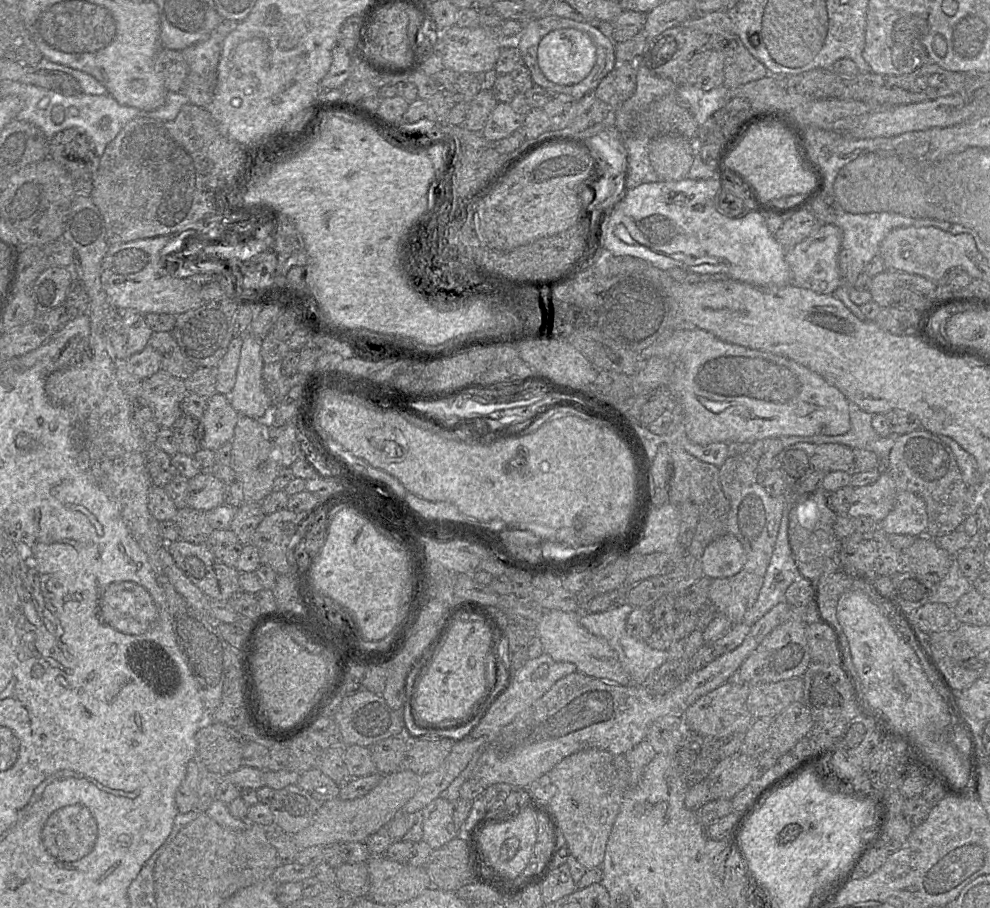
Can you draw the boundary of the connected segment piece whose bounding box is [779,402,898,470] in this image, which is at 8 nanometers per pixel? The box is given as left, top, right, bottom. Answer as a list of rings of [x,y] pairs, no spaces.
[[[850,402],[850,430],[842,435],[825,436],[815,435],[809,437],[788,436],[779,438],[784,448],[801,443],[811,444],[841,444],[851,448],[867,449],[874,452],[881,463],[881,469],[887,470],[887,459],[895,443],[896,436],[880,437],[871,425],[872,414],[862,410],[855,403]]]

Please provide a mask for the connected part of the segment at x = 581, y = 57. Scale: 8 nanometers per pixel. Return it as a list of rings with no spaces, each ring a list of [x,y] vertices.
[[[574,28],[557,29],[546,34],[538,44],[537,61],[544,76],[558,85],[573,85],[582,81],[596,61],[596,45],[585,32]]]

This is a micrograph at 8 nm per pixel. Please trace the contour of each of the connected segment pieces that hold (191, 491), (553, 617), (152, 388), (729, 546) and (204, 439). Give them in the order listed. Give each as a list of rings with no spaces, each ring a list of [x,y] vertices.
[[[198,474],[188,480],[187,506],[202,512],[223,504],[224,485],[214,474]]]
[[[560,610],[543,611],[541,619],[540,619],[539,623],[536,626],[536,628],[534,630],[534,633],[539,637],[539,639],[542,643],[543,652],[547,653],[555,661],[572,663],[576,666],[576,669],[577,669],[578,672],[583,673],[583,674],[588,675],[588,676],[592,676],[592,677],[595,677],[595,678],[600,678],[600,679],[603,679],[603,680],[615,682],[615,683],[620,684],[620,685],[637,685],[637,684],[631,684],[630,678],[629,678],[628,674],[626,673],[626,671],[624,670],[621,662],[619,661],[616,652],[610,647],[610,645],[607,643],[607,641],[603,638],[600,638],[600,637],[597,637],[597,636],[591,634],[580,624],[580,622],[579,622],[579,613],[569,613],[569,612],[560,611]]]
[[[159,370],[143,380],[140,397],[152,408],[158,425],[171,428],[182,415],[180,403],[187,393],[184,380]]]
[[[726,532],[705,548],[700,560],[704,576],[710,579],[728,578],[743,568],[746,554],[737,538]]]
[[[215,392],[208,397],[204,416],[198,420],[200,447],[216,451],[231,441],[238,417],[227,396]]]

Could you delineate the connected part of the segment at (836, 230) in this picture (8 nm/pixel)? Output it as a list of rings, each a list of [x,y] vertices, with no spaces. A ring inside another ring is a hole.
[[[833,223],[821,225],[809,237],[793,246],[791,249],[785,249],[785,260],[791,270],[791,283],[794,286],[806,288],[819,294],[832,294],[835,289],[843,285],[839,266],[838,255],[841,248],[842,233],[839,227]]]

